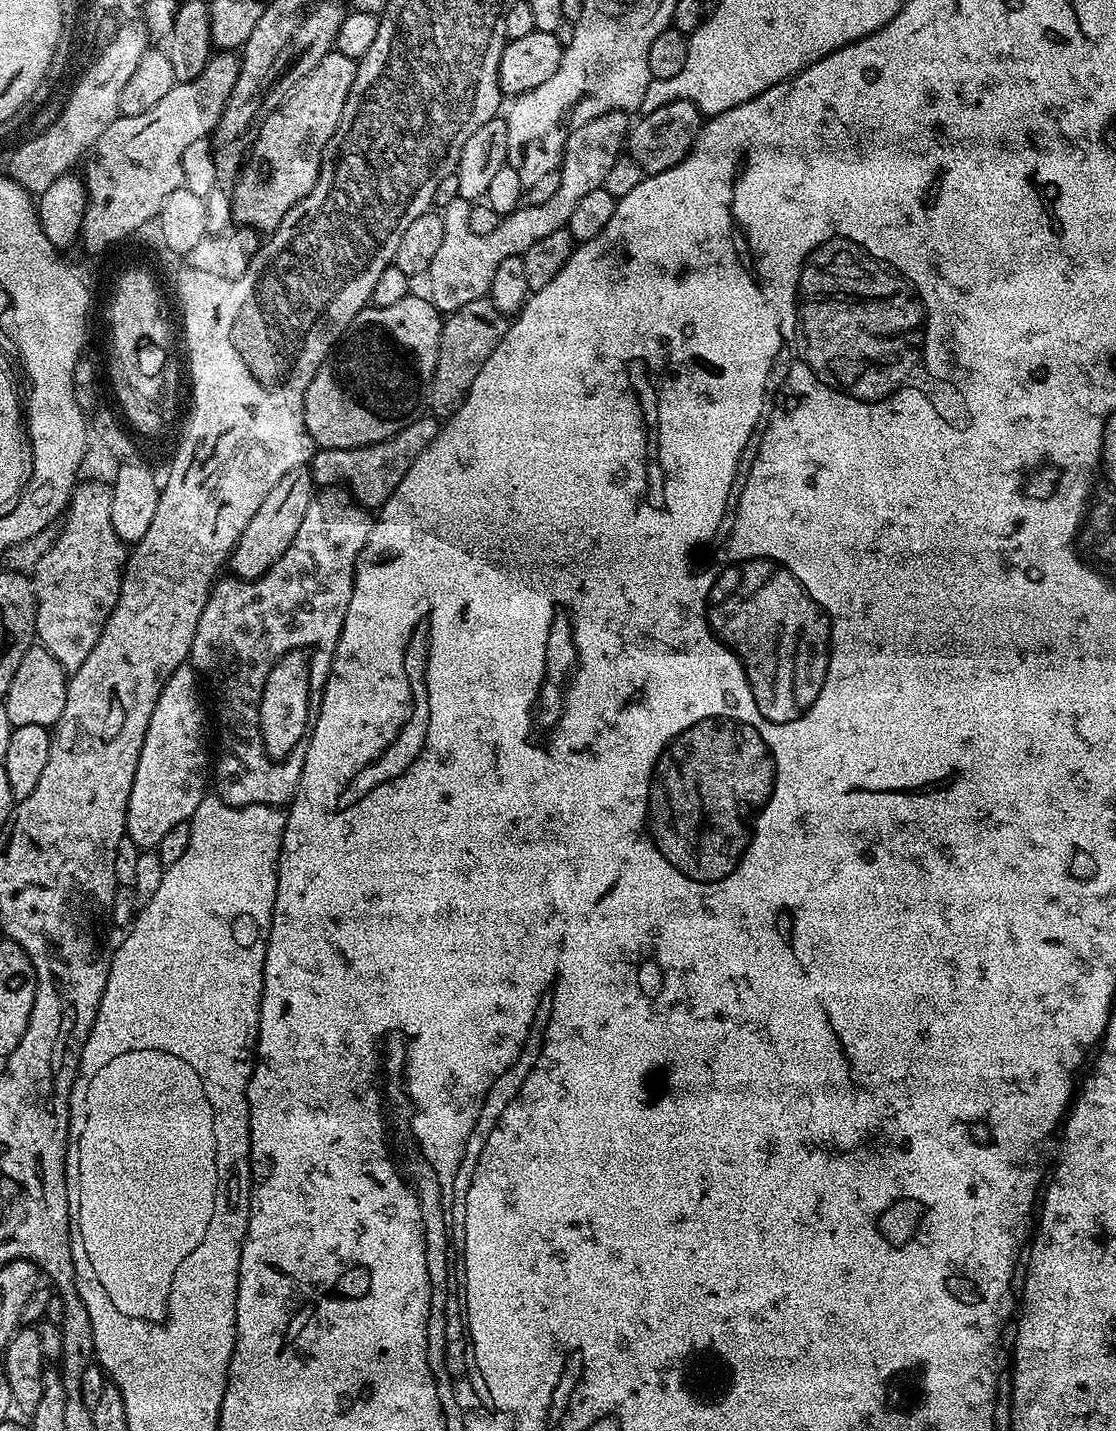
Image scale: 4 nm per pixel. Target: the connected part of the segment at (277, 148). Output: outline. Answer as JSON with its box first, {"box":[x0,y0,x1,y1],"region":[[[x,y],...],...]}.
{"box":[232,50,357,233],"region":[[[335,50],[325,51],[321,56],[324,57],[295,81],[296,89],[263,117],[264,125],[262,120],[260,133],[258,128],[256,140],[254,136],[251,141],[240,175],[232,186],[232,218],[237,225],[271,233],[289,210],[310,194],[318,178],[324,147],[336,133],[357,65],[357,61]]]}

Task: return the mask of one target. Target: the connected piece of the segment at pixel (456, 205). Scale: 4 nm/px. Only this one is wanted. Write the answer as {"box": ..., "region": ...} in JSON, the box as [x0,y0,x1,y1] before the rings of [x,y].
{"box":[426,112,630,314],"region":[[[607,112],[598,114],[598,118],[590,118],[586,126],[578,126],[570,134],[564,147],[564,156],[558,169],[560,185],[552,195],[550,202],[542,206],[530,206],[525,203],[514,211],[507,213],[501,219],[498,230],[490,234],[474,234],[470,230],[470,210],[472,204],[456,196],[442,210],[444,217],[444,233],[438,254],[434,254],[434,262],[430,262],[426,273],[428,292],[434,307],[442,314],[447,314],[466,306],[466,302],[474,302],[478,298],[488,296],[492,291],[494,270],[498,270],[498,262],[511,256],[523,256],[534,242],[554,234],[554,230],[568,227],[570,213],[574,206],[590,190],[603,188],[606,173],[614,166],[614,162],[625,151],[628,133],[630,131],[629,113]]]}

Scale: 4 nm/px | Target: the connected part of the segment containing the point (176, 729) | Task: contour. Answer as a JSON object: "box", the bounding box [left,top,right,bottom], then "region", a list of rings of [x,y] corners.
{"box":[126,666,210,850],"region":[[[185,666],[174,670],[158,694],[150,726],[142,742],[138,770],[128,803],[126,835],[141,850],[159,849],[162,838],[174,826],[188,824],[194,810],[204,801],[204,783],[210,780],[210,748],[204,745],[204,708],[200,705],[200,688],[196,685],[198,673]]]}

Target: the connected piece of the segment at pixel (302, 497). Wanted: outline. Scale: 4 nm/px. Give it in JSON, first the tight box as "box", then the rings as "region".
{"box":[230,467,314,580],"region":[[[311,467],[295,468],[290,474],[282,474],[282,479],[266,494],[262,506],[250,518],[250,526],[242,530],[240,543],[230,553],[231,575],[242,580],[257,580],[268,573],[268,568],[294,542],[294,534],[298,534],[298,526],[302,526],[302,518],[306,518],[306,510],[314,495],[314,481]]]}

